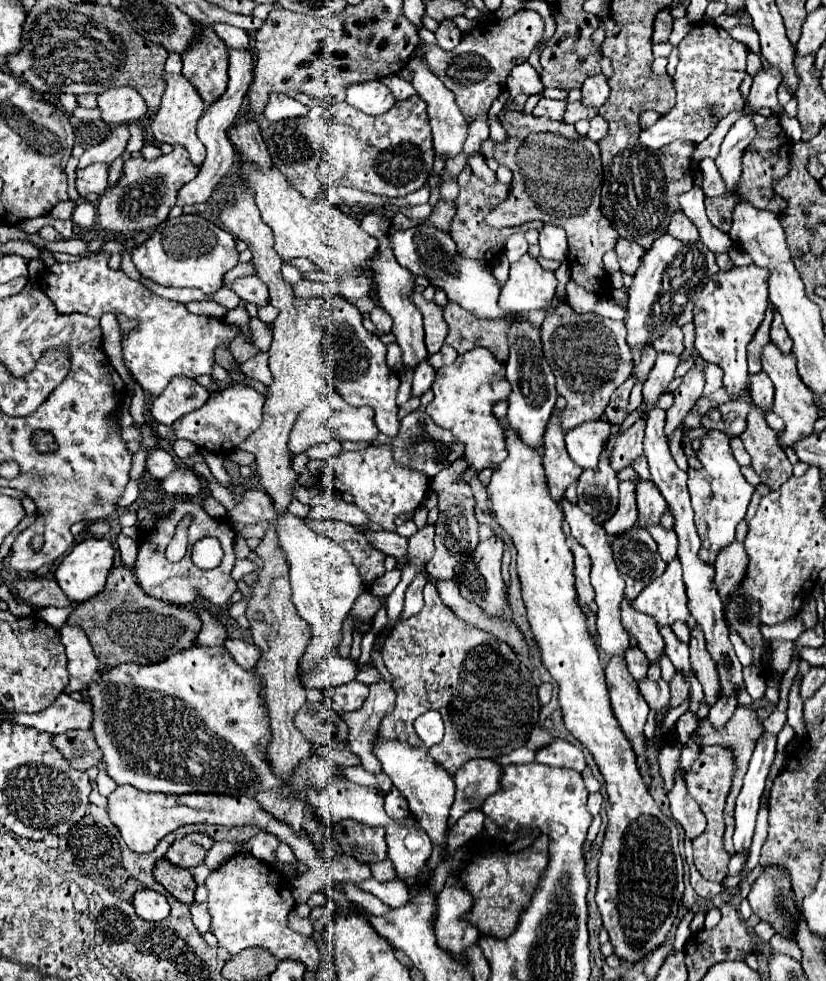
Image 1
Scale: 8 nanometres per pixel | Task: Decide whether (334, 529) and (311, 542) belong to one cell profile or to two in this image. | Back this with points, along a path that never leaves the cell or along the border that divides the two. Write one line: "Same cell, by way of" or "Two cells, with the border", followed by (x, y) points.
Two cells, with the border (305, 522), (308, 528), (312, 529), (312, 532), (326, 536), (326, 538), (339, 544), (344, 550), (347, 550), (354, 564)

